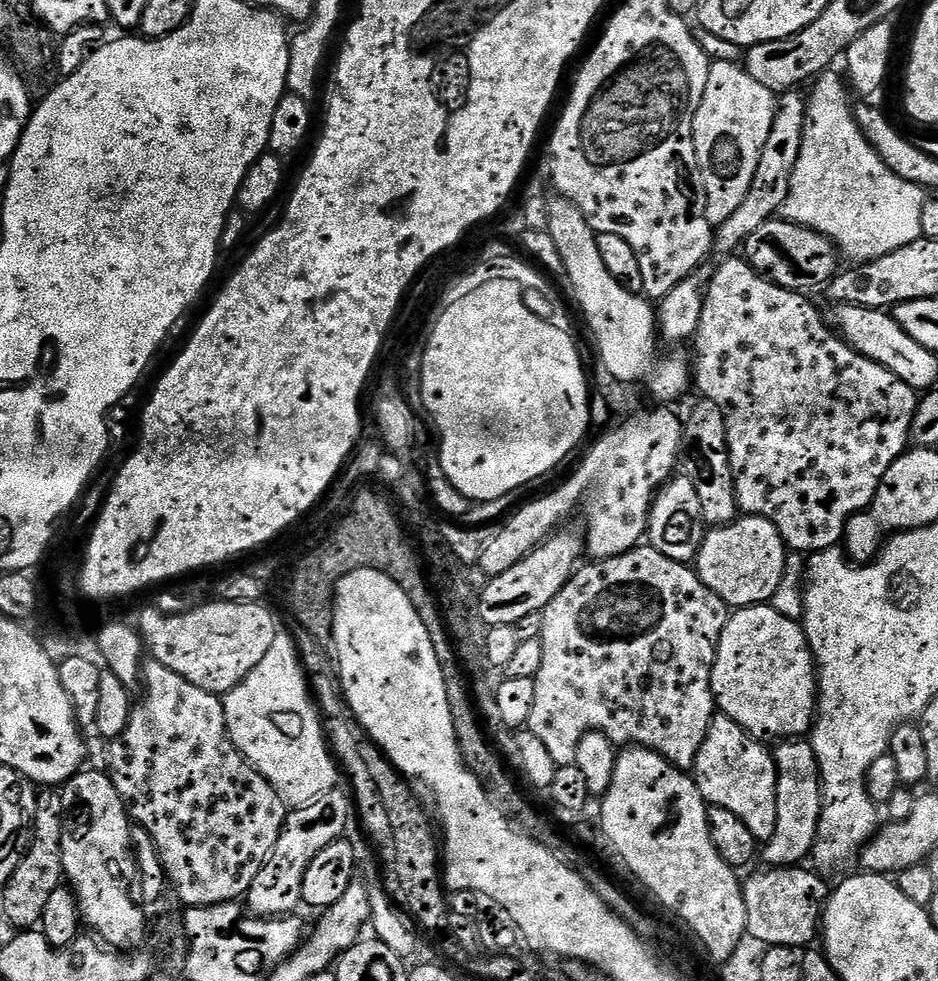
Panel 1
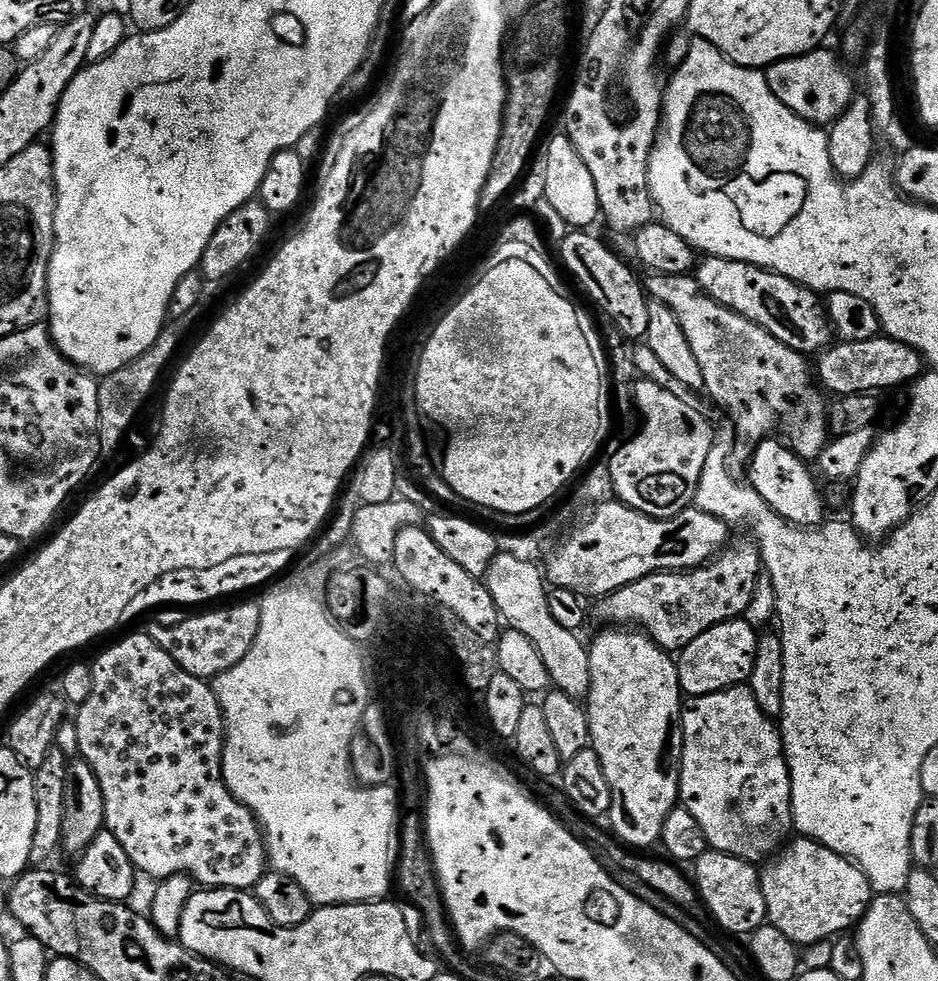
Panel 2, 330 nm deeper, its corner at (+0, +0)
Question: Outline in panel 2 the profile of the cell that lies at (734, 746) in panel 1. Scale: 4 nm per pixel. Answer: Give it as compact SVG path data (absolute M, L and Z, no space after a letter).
M746 686L689 699L682 712L683 720L684 749L678 760L679 803L694 814L711 851L725 852L753 862L767 861L789 839L788 831L791 833L794 828L792 783L779 727L773 717L762 714L758 702L754 702L754 694Z

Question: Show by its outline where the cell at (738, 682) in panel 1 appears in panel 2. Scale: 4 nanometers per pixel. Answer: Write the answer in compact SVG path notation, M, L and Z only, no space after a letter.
M743 618L722 622L706 630L706 634L698 634L698 638L694 638L694 642L678 654L676 669L680 675L681 693L685 697L695 698L747 685L754 670L759 641L757 629L748 625Z

